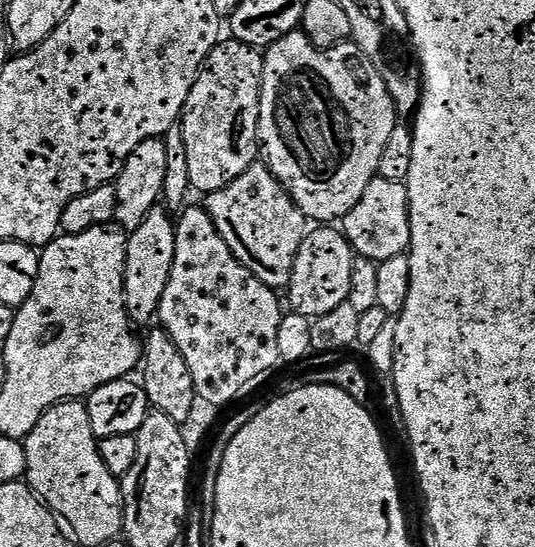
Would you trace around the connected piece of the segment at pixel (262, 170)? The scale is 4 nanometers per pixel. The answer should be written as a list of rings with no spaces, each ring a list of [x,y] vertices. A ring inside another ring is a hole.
[[[266,164],[250,165],[221,191],[206,194],[205,201],[207,214],[213,219],[221,239],[229,243],[236,255],[247,252],[246,260],[253,275],[271,289],[286,290],[291,283],[297,251],[309,232],[309,221]]]

